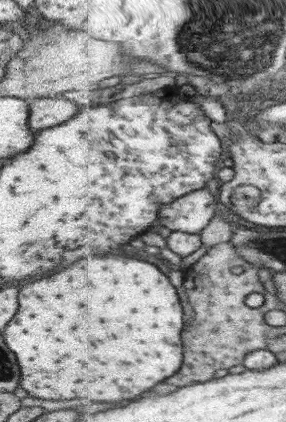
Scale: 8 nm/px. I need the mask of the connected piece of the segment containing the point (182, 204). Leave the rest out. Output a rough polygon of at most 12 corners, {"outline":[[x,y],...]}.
{"outline":[[203,188],[159,210],[171,231],[203,232],[217,214],[215,193]]}

